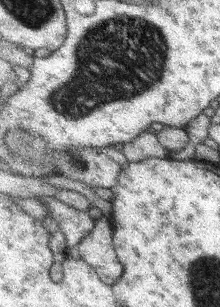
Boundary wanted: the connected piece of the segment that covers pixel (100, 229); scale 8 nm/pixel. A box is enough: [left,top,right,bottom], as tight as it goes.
[75,216,125,286]

